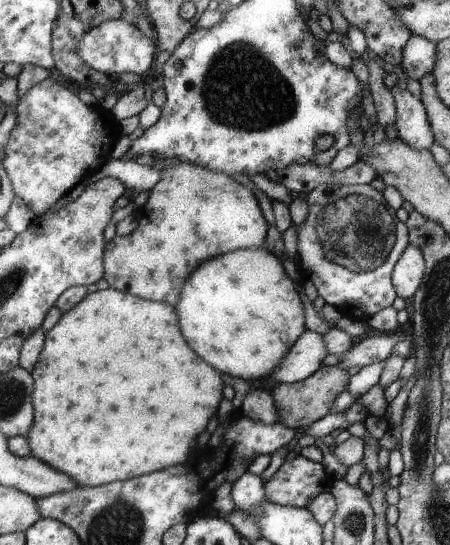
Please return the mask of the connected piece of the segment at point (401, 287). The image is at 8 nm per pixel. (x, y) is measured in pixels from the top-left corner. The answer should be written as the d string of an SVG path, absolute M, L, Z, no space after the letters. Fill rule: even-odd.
M410 243L396 262L396 269L391 280L399 297L411 298L419 291L423 283L422 274L425 274L424 258L422 250Z

